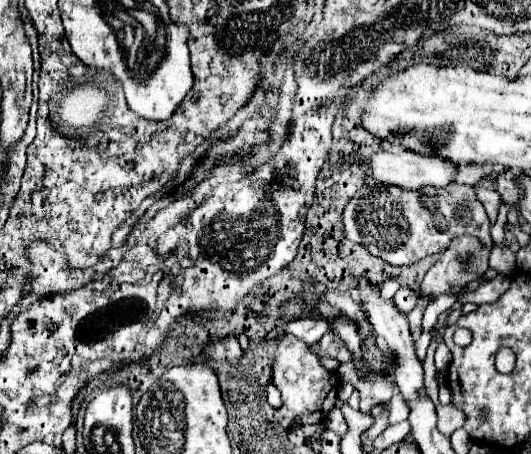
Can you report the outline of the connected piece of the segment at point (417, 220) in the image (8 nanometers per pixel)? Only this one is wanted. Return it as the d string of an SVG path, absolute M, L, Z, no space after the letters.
M455 181L447 187L421 187L419 191L393 185L367 185L343 209L345 237L391 265L411 265L427 255L443 253L447 243L459 235L475 235L491 249L489 227L491 221L475 197L473 187Z

